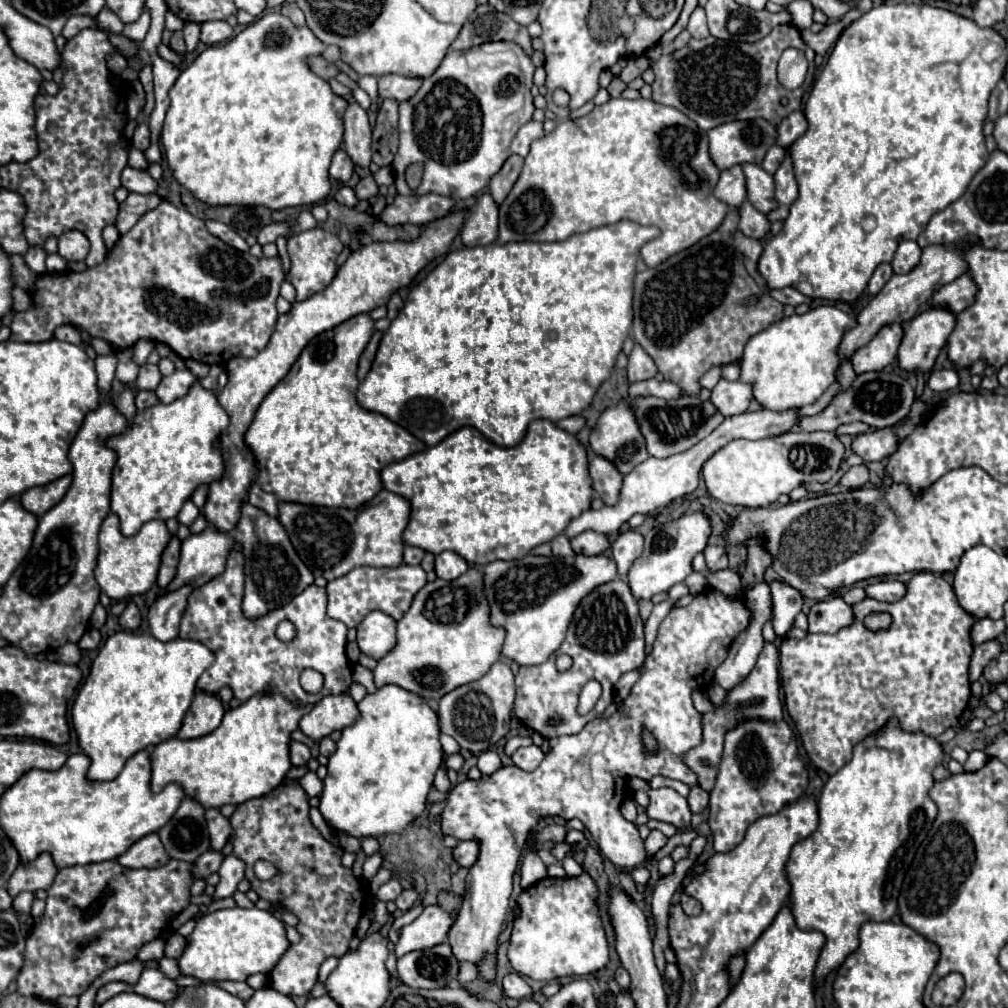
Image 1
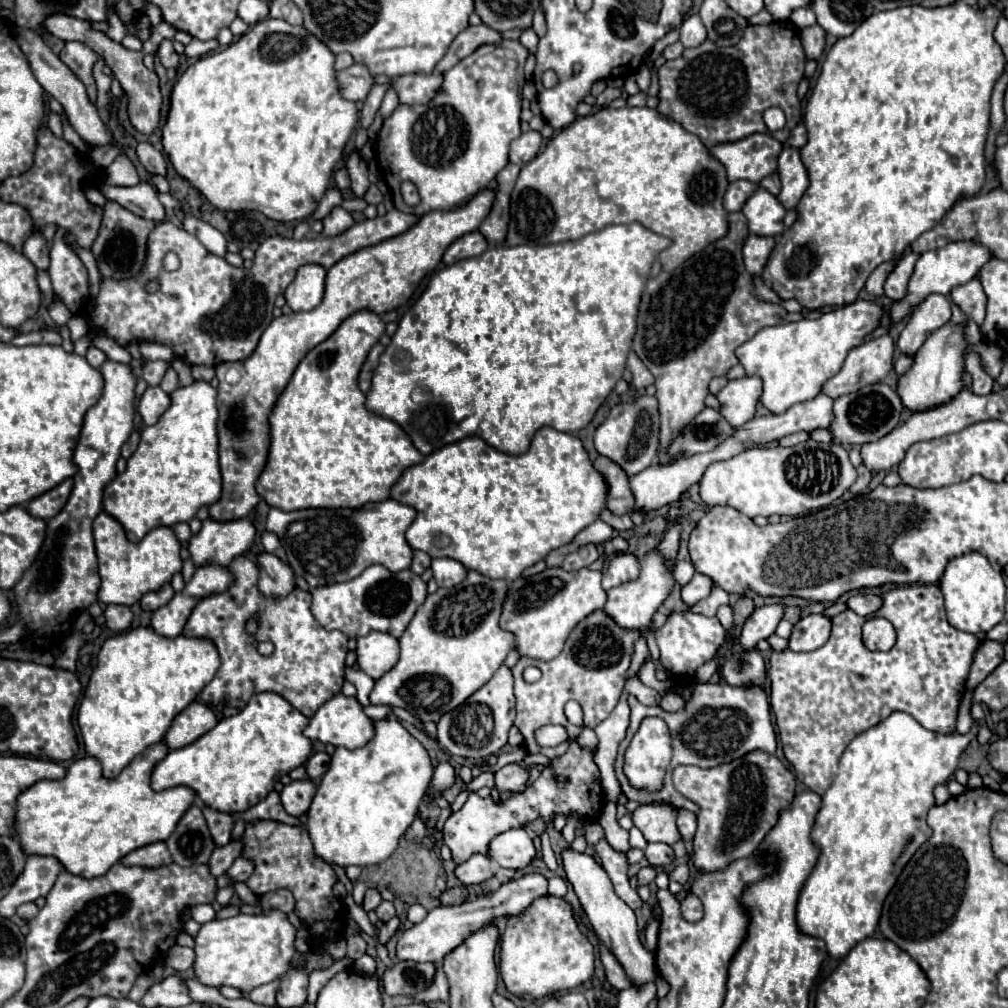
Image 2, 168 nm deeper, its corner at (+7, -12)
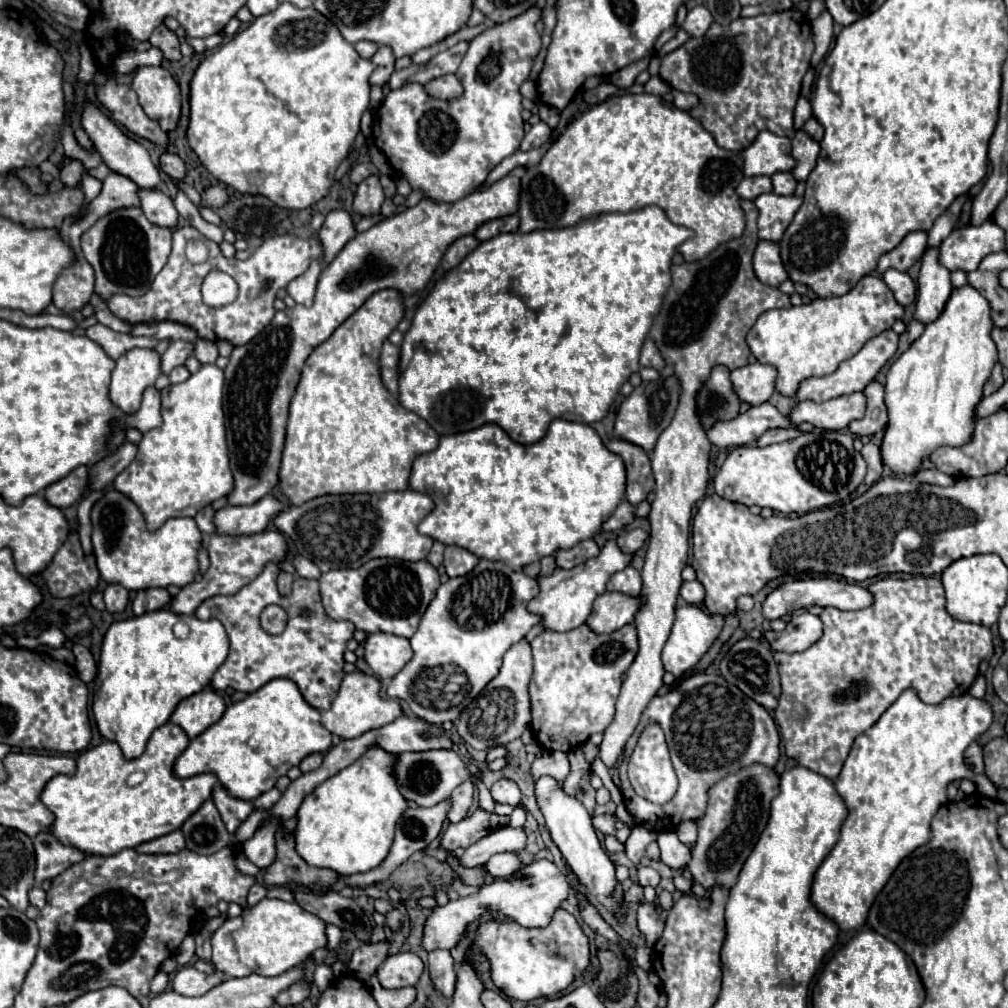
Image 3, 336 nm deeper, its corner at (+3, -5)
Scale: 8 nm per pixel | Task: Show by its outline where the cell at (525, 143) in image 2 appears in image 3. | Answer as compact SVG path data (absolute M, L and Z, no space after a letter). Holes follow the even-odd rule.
M542 121L532 125L532 129L524 135L524 139L520 143L520 151L528 151L528 149L534 149L534 147L540 147L550 137L550 133L552 133L552 129Z

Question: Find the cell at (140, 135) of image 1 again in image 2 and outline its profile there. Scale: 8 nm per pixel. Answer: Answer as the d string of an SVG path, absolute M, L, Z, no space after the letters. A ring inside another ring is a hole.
M140 142L140 144L136 146L136 154L138 154L142 166L144 166L150 174L162 174L162 176L166 174L166 160L164 160L162 152L156 150L152 144Z

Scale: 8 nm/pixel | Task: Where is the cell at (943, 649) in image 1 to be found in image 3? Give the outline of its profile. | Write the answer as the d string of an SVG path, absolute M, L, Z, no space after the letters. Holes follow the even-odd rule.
M920 575L912 579L884 577L872 583L868 589L874 595L874 603L870 607L860 611L826 607L820 613L824 635L810 649L800 653L774 653L782 685L782 695L774 717L780 725L786 755L796 759L798 765L832 781L838 777L854 739L870 729L902 691L920 691L920 699L924 703L938 705L946 699L946 695L954 697L968 691L978 677L980 661L988 659L994 651L992 633L988 627L962 623L948 615L944 587L936 575Z

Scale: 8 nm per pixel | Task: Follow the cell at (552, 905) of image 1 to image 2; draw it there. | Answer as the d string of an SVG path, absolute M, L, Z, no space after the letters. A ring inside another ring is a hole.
M542 896L520 914L508 918L500 942L500 976L506 990L524 1000L538 1000L566 992L594 974L594 948L580 932L570 904L556 896Z

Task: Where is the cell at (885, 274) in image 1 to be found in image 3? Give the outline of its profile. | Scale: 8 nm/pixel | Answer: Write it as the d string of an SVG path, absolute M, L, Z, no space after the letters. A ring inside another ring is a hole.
M912 231L902 239L902 243L894 249L888 251L886 255L880 257L878 261L878 273L886 273L888 269L898 269L898 271L908 271L926 251L926 231Z

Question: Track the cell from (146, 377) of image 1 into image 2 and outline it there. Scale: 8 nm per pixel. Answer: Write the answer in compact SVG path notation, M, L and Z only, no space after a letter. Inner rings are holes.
M164 360L148 362L148 364L144 366L144 374L142 374L142 378L148 382L148 386L158 386L166 370L168 370L168 362L164 362Z

